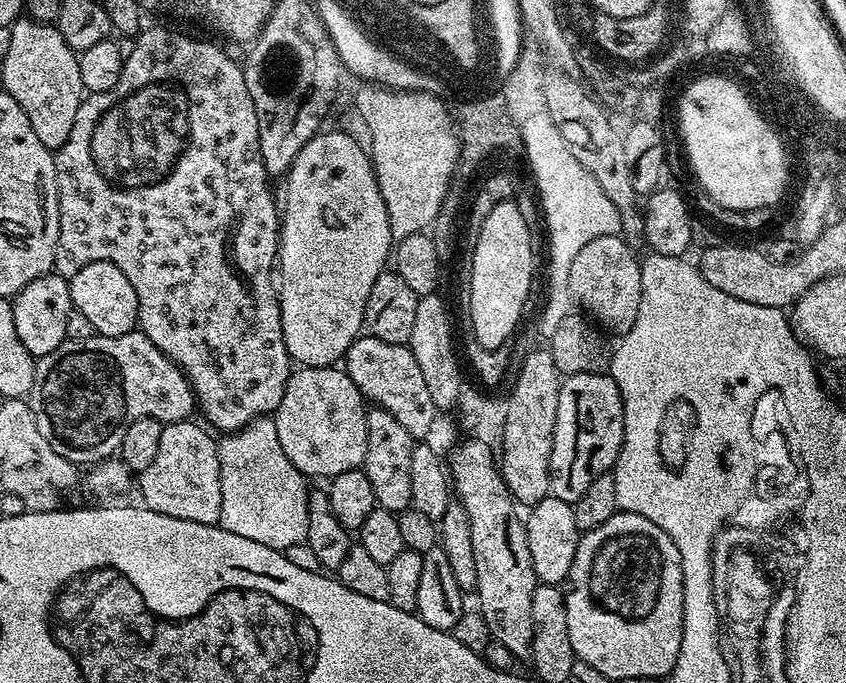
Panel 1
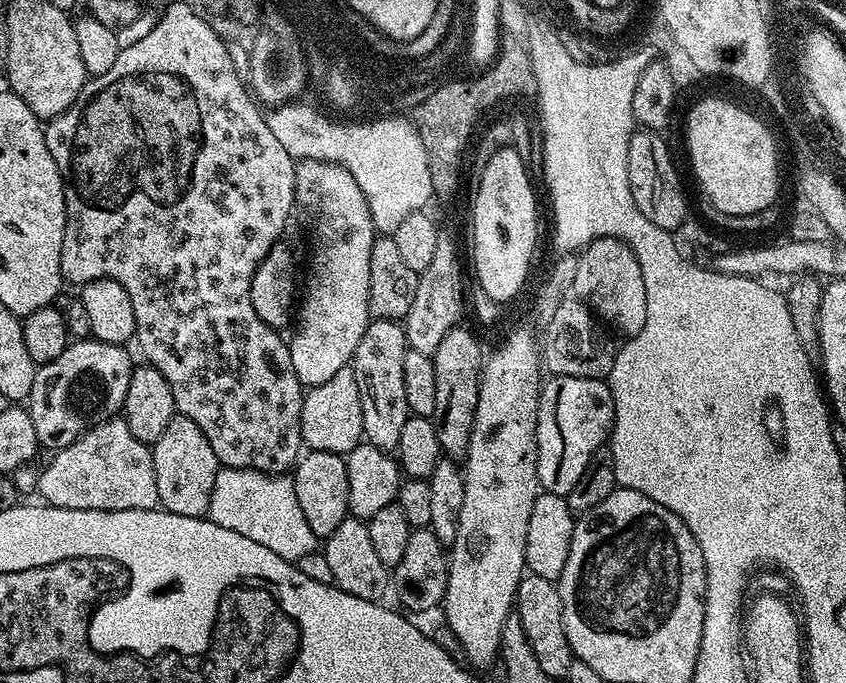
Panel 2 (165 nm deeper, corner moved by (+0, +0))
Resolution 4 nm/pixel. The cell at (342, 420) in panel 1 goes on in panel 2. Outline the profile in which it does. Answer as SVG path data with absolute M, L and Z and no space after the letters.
M351 367L338 370L330 382L308 388L300 411L300 439L305 449L314 452L338 452L347 454L361 443L362 402L358 402L358 378Z

